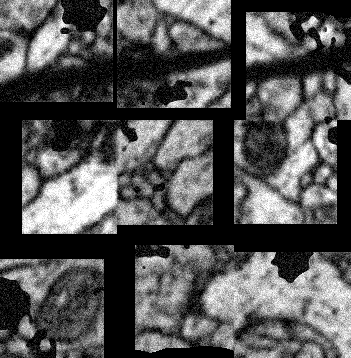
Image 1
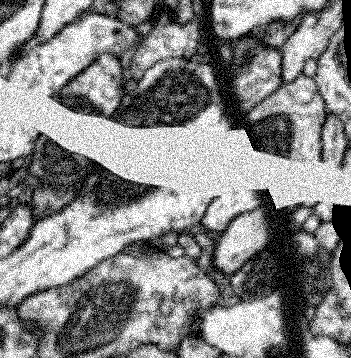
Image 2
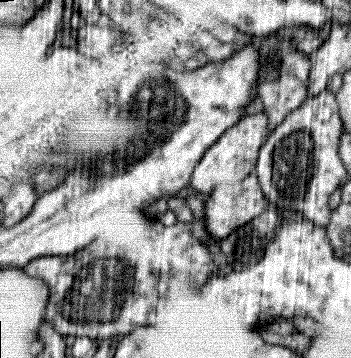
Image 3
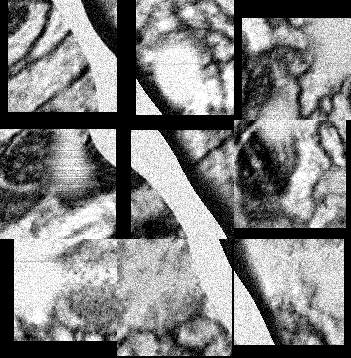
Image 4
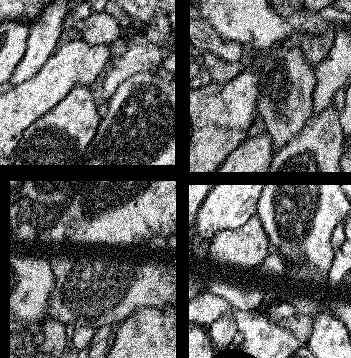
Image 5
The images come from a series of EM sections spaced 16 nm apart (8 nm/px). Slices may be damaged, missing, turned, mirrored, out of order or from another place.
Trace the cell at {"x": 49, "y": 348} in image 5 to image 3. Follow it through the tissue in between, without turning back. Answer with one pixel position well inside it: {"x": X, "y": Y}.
{"x": 52, "y": 357}

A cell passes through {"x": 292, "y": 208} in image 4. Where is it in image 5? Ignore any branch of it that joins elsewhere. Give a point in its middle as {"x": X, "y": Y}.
{"x": 302, "y": 203}

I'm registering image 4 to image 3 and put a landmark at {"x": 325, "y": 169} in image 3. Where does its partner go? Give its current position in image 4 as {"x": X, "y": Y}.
{"x": 307, "y": 160}

